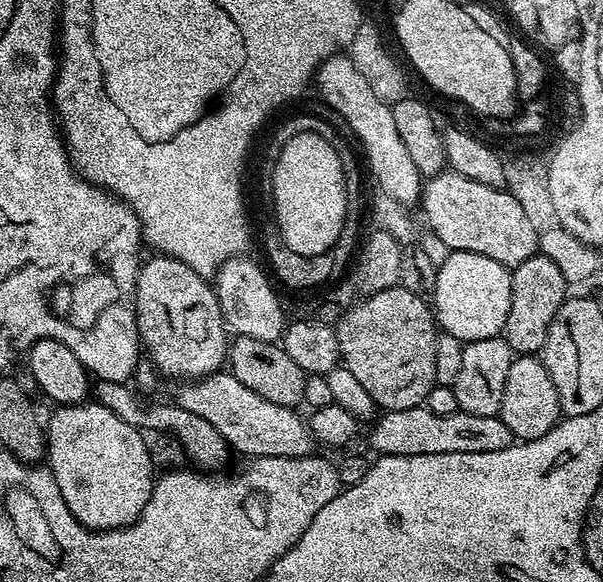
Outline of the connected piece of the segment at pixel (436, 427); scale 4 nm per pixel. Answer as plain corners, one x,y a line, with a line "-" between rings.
425,407
384,412
382,416
374,422
376,425
371,429
371,445
379,455
484,453
501,451
513,443
509,427
505,427
505,423
498,416
469,415
462,411
453,415
433,415
433,411

